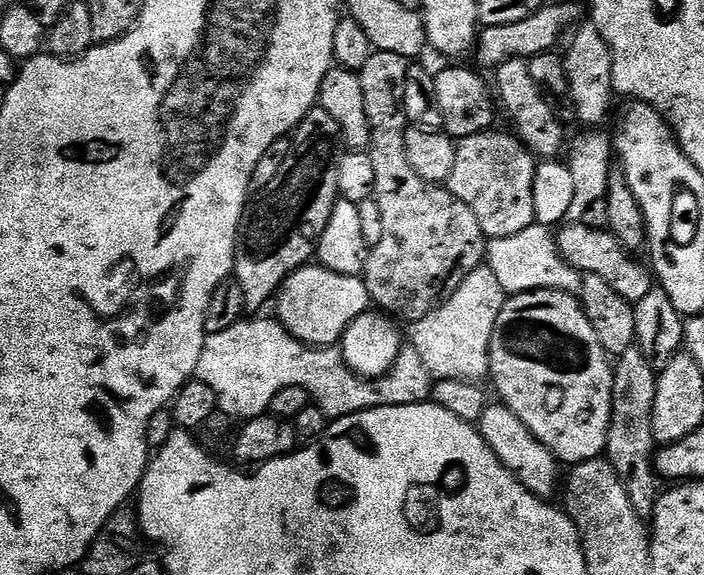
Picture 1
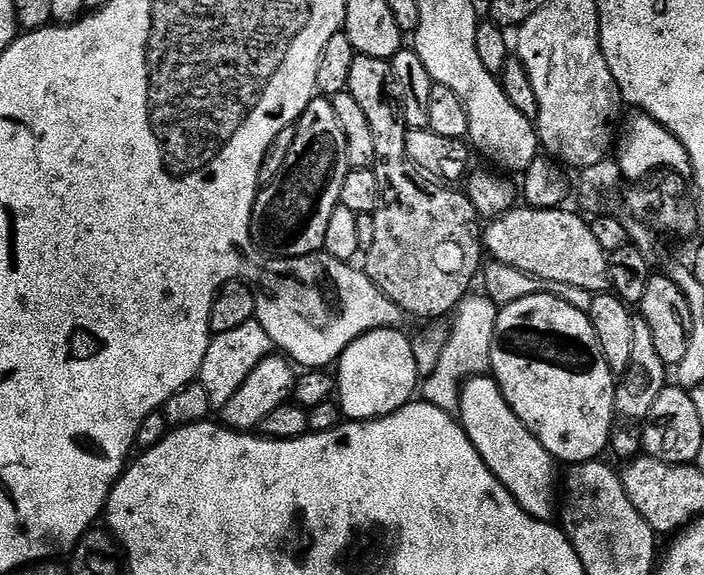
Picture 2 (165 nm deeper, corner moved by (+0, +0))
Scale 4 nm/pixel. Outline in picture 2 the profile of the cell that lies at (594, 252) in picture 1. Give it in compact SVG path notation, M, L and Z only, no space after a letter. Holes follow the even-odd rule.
M512 208L496 220L487 221L482 232L483 251L487 255L489 252L493 261L512 267L525 277L570 286L592 296L607 293L611 287L607 253L598 246L591 223L566 209Z

